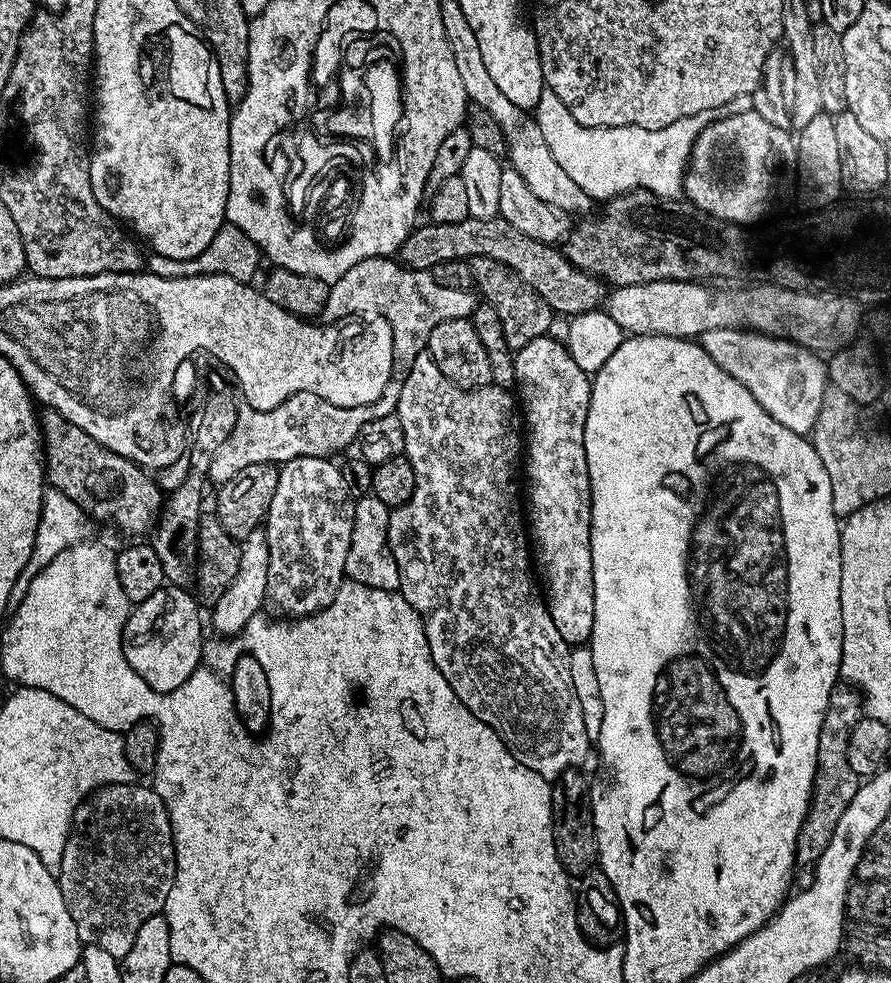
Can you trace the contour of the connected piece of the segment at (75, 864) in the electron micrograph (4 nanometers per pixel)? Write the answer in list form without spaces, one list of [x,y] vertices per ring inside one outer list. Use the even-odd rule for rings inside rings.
[[[139,782],[130,784],[106,784],[103,788],[97,788],[87,798],[81,800],[76,807],[76,813],[72,816],[71,831],[68,833],[66,850],[62,850],[62,862],[58,873],[62,898],[70,910],[70,918],[74,918],[74,926],[78,930],[78,938],[81,945],[99,946],[106,950],[117,962],[123,961],[126,954],[130,954],[130,946],[134,946],[134,934],[138,934],[138,926],[142,922],[159,917],[164,911],[164,903],[170,894],[170,886],[176,880],[176,847],[172,841],[172,823],[168,817],[166,806],[162,798],[158,798],[156,788],[143,788]]]

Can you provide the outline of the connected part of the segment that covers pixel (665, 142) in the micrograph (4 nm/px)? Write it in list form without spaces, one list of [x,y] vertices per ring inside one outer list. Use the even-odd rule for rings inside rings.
[[[547,90],[542,94],[542,98],[536,101],[534,115],[536,124],[542,130],[542,138],[546,138],[546,146],[554,162],[558,162],[558,166],[562,166],[562,170],[566,170],[566,174],[570,174],[570,178],[574,178],[574,182],[578,182],[578,186],[582,186],[582,190],[586,190],[586,194],[596,202],[607,202],[624,192],[637,190],[653,192],[654,195],[667,200],[681,199],[684,196],[684,172],[688,169],[694,142],[700,131],[714,119],[713,113],[699,112],[690,114],[690,118],[678,118],[678,122],[670,122],[670,126],[658,130],[587,128],[574,119],[568,107],[562,102],[562,98],[558,98],[558,94]]]

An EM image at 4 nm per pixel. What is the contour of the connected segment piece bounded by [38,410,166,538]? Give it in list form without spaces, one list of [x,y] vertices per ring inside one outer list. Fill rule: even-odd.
[[[44,410],[39,413],[38,419],[40,421],[40,427],[42,429],[42,447],[44,450],[44,465],[43,471],[46,473],[46,480],[51,487],[57,488],[62,494],[66,494],[66,498],[70,498],[70,502],[74,502],[84,511],[85,517],[91,518],[92,516],[96,520],[101,520],[104,524],[113,524],[120,532],[125,532],[126,535],[132,536],[128,538],[140,538],[140,536],[145,532],[145,534],[151,533],[154,528],[154,523],[156,522],[158,516],[157,513],[164,507],[164,501],[166,499],[165,493],[162,491],[160,493],[160,488],[151,480],[149,473],[145,469],[141,468],[139,464],[136,464],[133,460],[127,460],[122,458],[122,454],[114,454],[106,446],[102,446],[94,438],[90,438],[90,434],[86,434],[86,430],[82,430],[82,426],[74,426],[74,422],[70,422],[66,418],[62,418],[62,414],[53,412],[51,410]]]

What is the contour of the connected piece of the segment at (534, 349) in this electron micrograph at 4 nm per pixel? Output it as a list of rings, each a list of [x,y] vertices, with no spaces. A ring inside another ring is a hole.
[[[539,336],[534,338],[534,342],[528,342],[514,352],[515,387],[520,388],[518,396],[522,401],[522,420],[526,425],[526,468],[528,464],[528,476],[532,479],[532,489],[529,492],[527,489],[526,492],[526,516],[530,521],[530,544],[534,549],[534,564],[546,589],[546,603],[554,627],[568,645],[584,646],[591,641],[594,630],[594,562],[590,546],[592,491],[584,445],[592,381],[589,373],[581,370],[567,347],[561,341],[559,344],[554,336]]]

